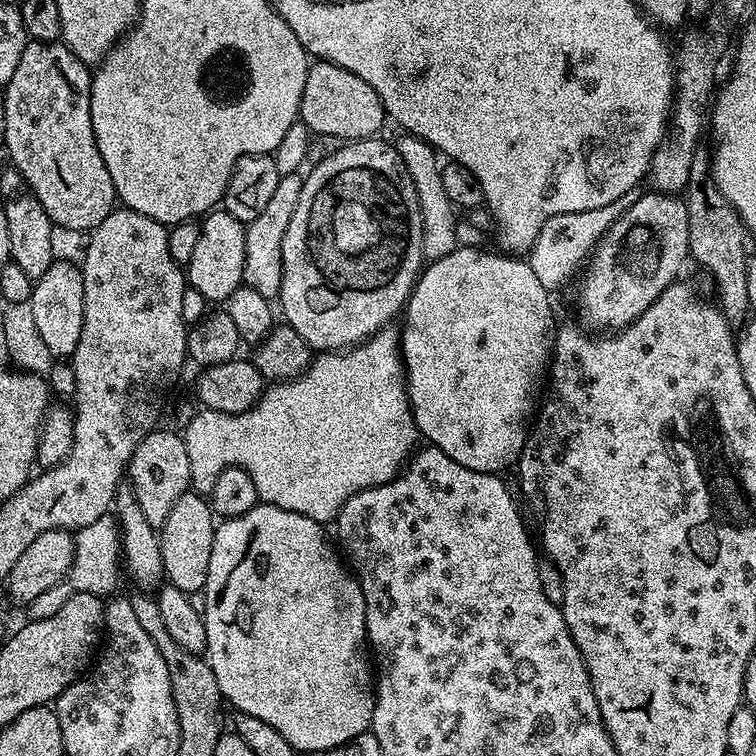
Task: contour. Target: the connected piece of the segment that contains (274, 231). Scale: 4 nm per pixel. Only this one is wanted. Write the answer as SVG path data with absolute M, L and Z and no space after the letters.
M300 174L281 176L274 195L263 208L262 214L254 222L246 225L246 266L244 267L243 287L258 290L262 298L275 301L280 295L282 286L282 238L286 238L286 226L298 207L298 198L302 195L304 176Z

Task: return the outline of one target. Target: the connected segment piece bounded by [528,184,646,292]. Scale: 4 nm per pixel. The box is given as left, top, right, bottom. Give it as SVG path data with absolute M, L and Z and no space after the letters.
M636 185L622 194L615 202L610 202L607 206L597 208L597 210L575 211L573 214L556 214L548 218L543 223L539 231L535 245L528 254L528 261L532 271L537 275L538 282L546 286L548 291L554 292L556 288L566 283L574 270L587 259L595 247L597 241L604 236L606 230L622 216L628 212L630 206L638 202L645 193L643 185Z

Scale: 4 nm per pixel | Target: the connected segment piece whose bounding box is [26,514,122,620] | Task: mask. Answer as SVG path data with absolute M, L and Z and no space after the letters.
M109 514L98 518L98 522L90 522L90 526L82 526L75 533L76 557L72 569L58 586L50 586L46 594L38 594L32 604L27 605L27 615L34 620L41 620L50 614L58 614L62 606L76 592L85 592L104 598L116 588L120 576L122 580L122 545L120 543L120 529L115 515Z

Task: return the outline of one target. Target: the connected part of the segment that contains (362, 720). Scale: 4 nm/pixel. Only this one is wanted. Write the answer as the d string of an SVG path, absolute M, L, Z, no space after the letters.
M263 502L256 504L254 510L246 510L246 514L227 517L216 525L214 550L210 550L210 574L206 574L206 586L202 593L205 598L202 615L208 643L206 659L214 670L214 678L218 678L218 684L224 684L224 688L220 691L221 697L226 701L232 696L227 703L231 704L236 700L232 708L237 713L245 712L254 718L262 718L266 726L274 726L274 730L278 730L278 734L282 734L282 738L286 738L286 742L290 742L290 746L300 754L304 752L323 754L326 750L348 744L358 734L369 731L376 705L374 668L370 663L370 645L367 641L366 602L360 589L360 581L346 567L333 541L331 539L328 541L324 537L324 528L325 525L321 521L311 520L297 512L282 510L278 506Z

